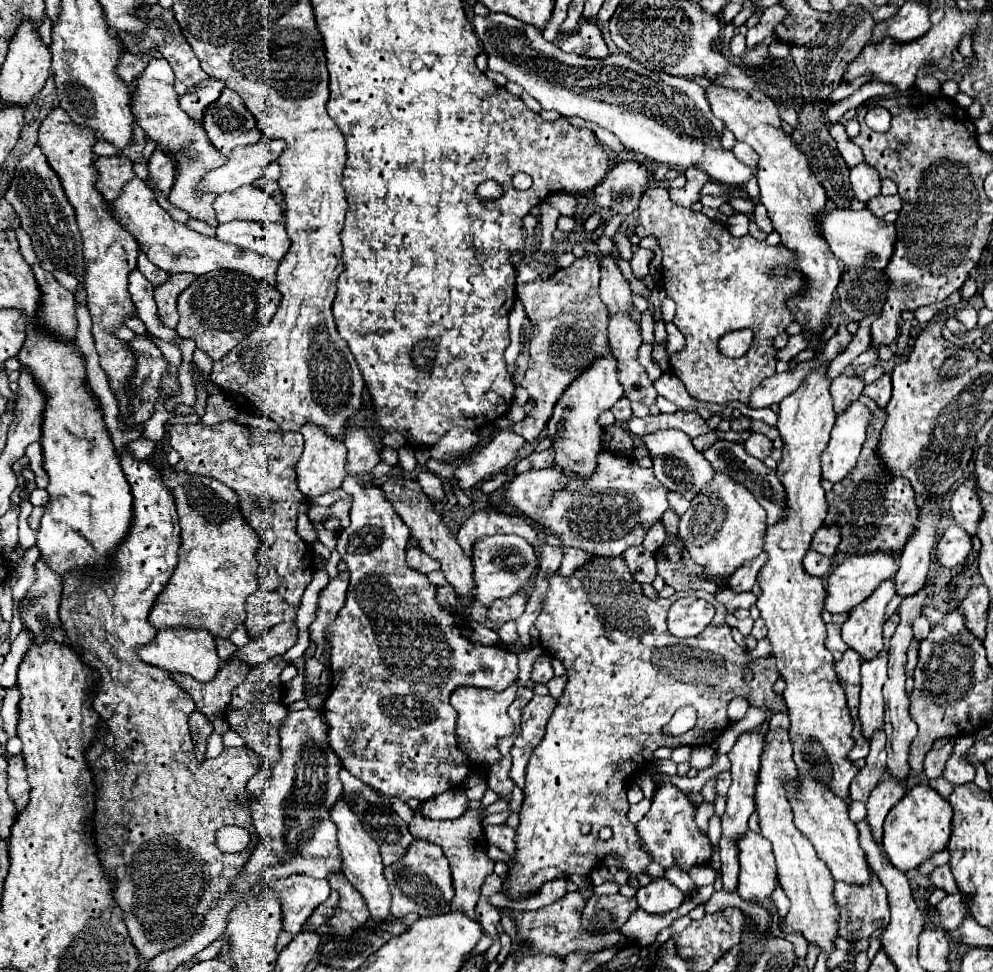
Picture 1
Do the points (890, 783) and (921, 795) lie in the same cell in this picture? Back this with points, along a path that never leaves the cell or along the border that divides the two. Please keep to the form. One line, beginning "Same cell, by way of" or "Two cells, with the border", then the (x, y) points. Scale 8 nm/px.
Two cells, with the border (882, 844), (885, 818), (889, 810), (892, 810), (893, 806), (896, 806), (897, 802), (905, 797), (909, 789)

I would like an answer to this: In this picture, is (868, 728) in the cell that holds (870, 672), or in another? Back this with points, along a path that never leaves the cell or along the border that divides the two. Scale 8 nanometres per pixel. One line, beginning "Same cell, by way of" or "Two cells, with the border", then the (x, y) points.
Same cell, by way of (865, 697)

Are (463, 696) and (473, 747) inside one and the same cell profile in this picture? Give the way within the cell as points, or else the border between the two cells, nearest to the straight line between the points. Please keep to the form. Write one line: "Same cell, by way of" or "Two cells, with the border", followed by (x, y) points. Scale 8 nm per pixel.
Same cell, by way of (469, 721)

